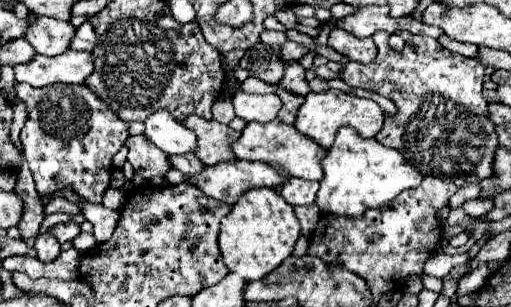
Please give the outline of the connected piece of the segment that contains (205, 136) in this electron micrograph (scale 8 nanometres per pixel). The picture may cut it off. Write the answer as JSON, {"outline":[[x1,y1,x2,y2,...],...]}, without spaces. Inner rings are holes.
{"outline":[[192,115,192,119,186,119,184,125,192,127,192,131,196,131,196,135,198,135,196,157,200,157,206,165,216,165,220,161,236,159,236,155,232,151,232,143,240,137,238,131,234,131,228,125,222,125,214,119,204,121,204,119,196,119,194,115]]}

